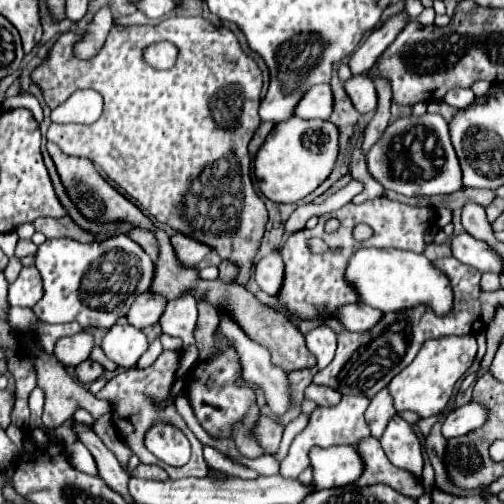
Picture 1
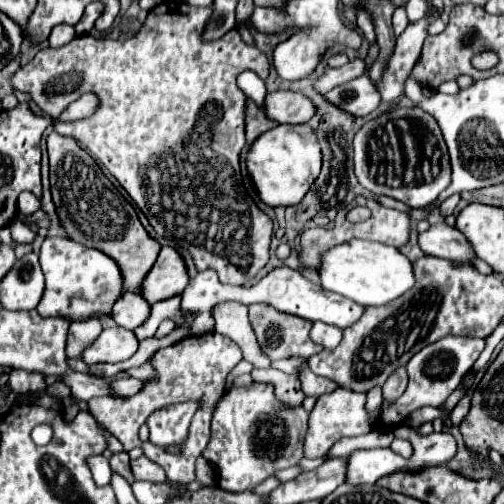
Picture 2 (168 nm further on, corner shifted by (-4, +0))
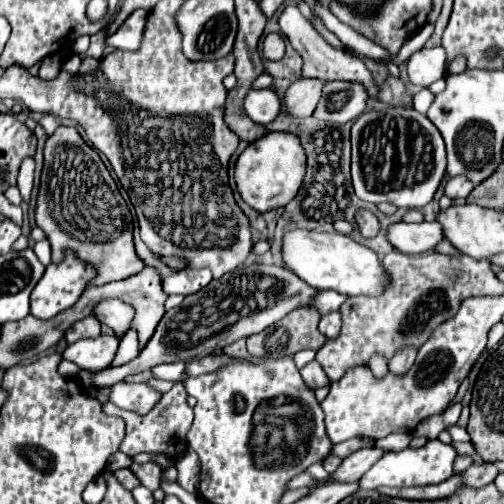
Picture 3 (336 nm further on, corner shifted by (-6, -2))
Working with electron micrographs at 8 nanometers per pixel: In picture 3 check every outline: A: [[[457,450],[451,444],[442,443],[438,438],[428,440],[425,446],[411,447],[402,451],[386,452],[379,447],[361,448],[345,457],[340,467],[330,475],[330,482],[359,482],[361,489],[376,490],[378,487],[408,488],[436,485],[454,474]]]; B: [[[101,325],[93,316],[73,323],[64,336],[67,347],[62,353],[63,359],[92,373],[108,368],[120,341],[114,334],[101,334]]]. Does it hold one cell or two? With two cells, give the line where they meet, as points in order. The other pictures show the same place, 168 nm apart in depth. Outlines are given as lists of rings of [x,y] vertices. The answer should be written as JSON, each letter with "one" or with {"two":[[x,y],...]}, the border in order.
{"A":{"two":[[386,454],[371,467],[358,481]]},"B":{"two":[[102,334],[78,338],[67,344]]}}

